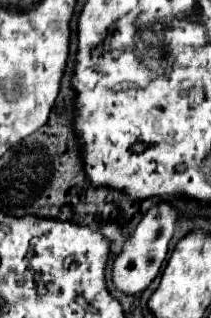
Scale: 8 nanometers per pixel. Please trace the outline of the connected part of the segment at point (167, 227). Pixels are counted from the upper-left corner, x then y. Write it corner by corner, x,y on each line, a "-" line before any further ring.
171,201
155,203
143,215
135,233
123,245
121,253
113,261
113,281
115,281
117,289
121,289
125,293
141,293
155,279
155,275
159,273
159,269
167,257
167,247
169,247
169,241
173,237
175,223
177,223
177,209

